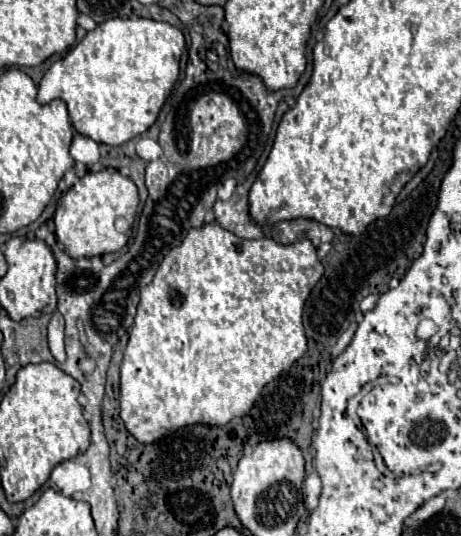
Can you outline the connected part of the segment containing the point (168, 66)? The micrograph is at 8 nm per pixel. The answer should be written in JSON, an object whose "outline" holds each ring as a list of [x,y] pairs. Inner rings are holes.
{"outline":[[[142,17],[108,19],[96,29],[88,31],[76,47],[72,47],[46,71],[38,85],[38,103],[46,105],[52,99],[64,99],[70,111],[70,121],[78,133],[94,139],[96,143],[122,145],[154,125],[160,107],[164,105],[178,79],[180,55],[184,47],[186,41],[182,31],[168,23]]]}

